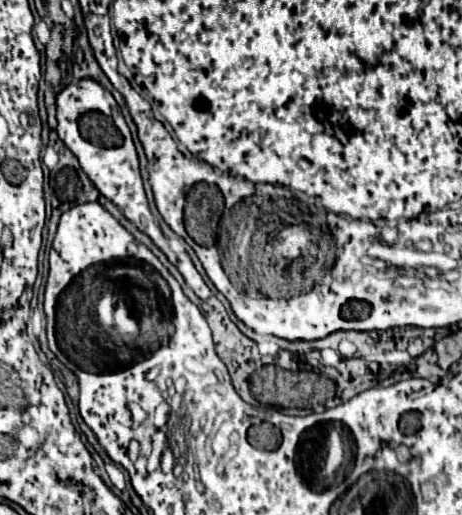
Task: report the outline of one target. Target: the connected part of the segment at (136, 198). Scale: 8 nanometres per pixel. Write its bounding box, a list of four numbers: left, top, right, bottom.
[56,79,213,301]

